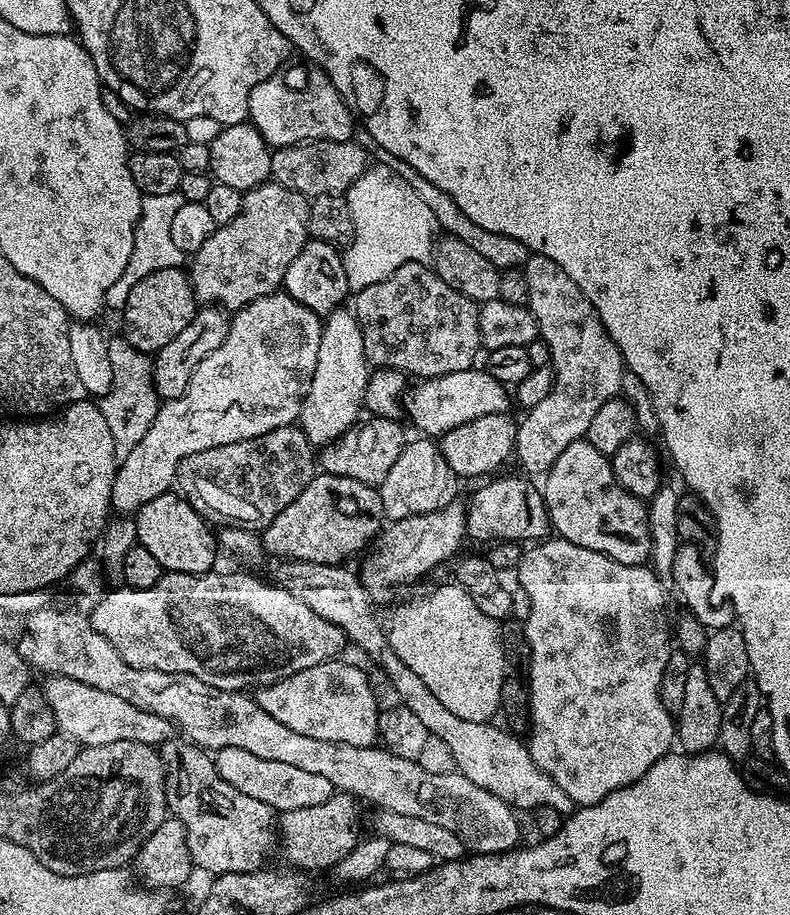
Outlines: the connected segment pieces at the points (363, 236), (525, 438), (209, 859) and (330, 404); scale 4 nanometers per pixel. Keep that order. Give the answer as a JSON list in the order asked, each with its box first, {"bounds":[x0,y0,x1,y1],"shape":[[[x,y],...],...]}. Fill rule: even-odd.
[{"bounds":[344,164,438,292],"shape":[[[376,164],[365,168],[363,175],[348,187],[346,199],[356,218],[356,234],[344,252],[344,265],[347,270],[347,282],[351,291],[357,292],[366,286],[380,282],[383,278],[402,266],[406,261],[427,261],[434,252],[438,223],[429,204],[422,198],[415,183],[407,180],[400,172],[395,172],[388,164]]]},{"bounds":[514,254,626,474],"shape":[[[532,254],[522,269],[530,286],[526,306],[540,327],[539,339],[549,346],[550,367],[554,375],[550,394],[546,394],[538,406],[527,409],[523,413],[524,421],[519,421],[514,456],[517,461],[520,459],[525,473],[546,474],[570,442],[587,437],[594,414],[598,414],[598,409],[620,392],[622,374],[626,369],[618,346],[602,326],[594,306],[558,262]]]},{"bounds":[158,738,278,877],"shape":[[[187,738],[166,740],[163,744],[159,745],[158,751],[161,760],[164,762],[164,774],[166,777],[164,788],[168,791],[168,811],[175,819],[181,820],[184,823],[193,865],[197,869],[205,868],[206,871],[212,872],[211,875],[213,877],[221,876],[222,874],[234,874],[235,872],[261,871],[265,867],[264,860],[270,859],[272,851],[275,853],[278,848],[278,813],[276,809],[266,806],[266,802],[258,802],[258,798],[250,798],[250,794],[242,794],[242,790],[230,786],[230,782],[226,782],[226,778],[222,778],[222,774],[216,769],[215,759],[205,749],[201,748],[200,745],[192,743]]]},{"bounds":[298,306,370,446],"shape":[[[344,306],[335,308],[327,313],[323,321],[324,333],[318,348],[318,366],[298,417],[299,427],[304,429],[306,438],[314,446],[327,446],[343,432],[349,432],[361,419],[360,412],[364,408],[370,365],[356,313],[349,309],[347,312],[346,309]]]}]

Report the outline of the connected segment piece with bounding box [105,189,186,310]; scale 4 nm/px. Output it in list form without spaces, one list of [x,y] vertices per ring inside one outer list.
[[[179,189],[168,194],[145,195],[143,197],[140,221],[136,224],[134,250],[130,254],[130,262],[124,273],[114,282],[114,286],[110,286],[110,290],[106,290],[105,303],[109,309],[123,309],[126,298],[130,298],[130,290],[134,290],[134,286],[138,286],[138,282],[142,282],[142,278],[146,278],[146,274],[154,274],[154,270],[178,268],[185,263],[186,254],[182,250],[178,250],[170,232],[170,226],[174,223],[174,214],[185,202]]]

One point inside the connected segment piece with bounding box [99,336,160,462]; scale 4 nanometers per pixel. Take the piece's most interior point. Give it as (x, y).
(129, 408)

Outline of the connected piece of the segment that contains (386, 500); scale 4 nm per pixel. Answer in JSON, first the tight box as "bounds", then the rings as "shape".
{"bounds":[378,436,460,521],"shape":[[[424,436],[418,438],[405,443],[398,461],[394,462],[378,488],[385,517],[391,521],[432,513],[436,509],[444,509],[457,499],[460,477],[441,453],[439,443]]]}

